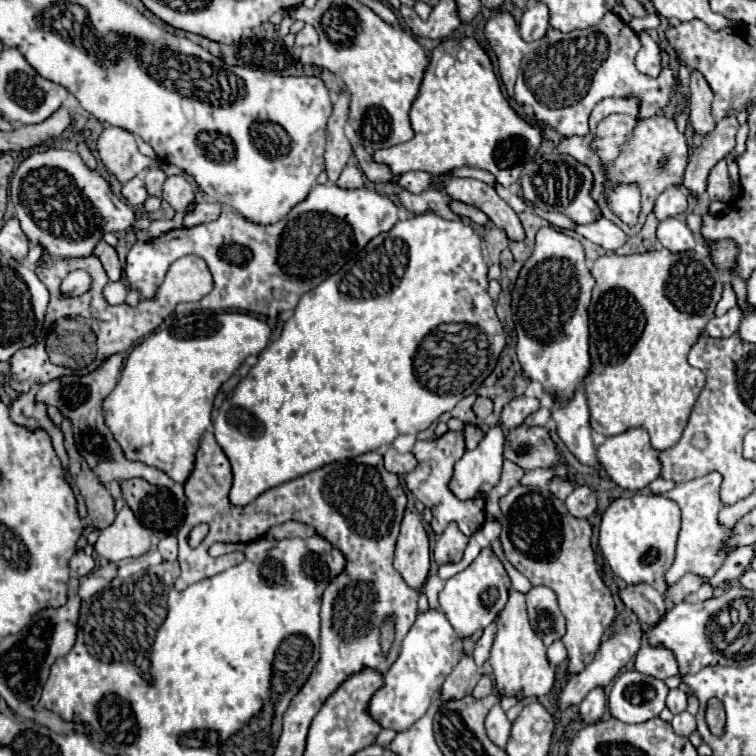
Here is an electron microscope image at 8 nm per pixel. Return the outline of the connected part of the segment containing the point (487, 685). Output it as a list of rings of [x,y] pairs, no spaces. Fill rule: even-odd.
[[[482,675],[482,677],[480,677],[480,681],[476,683],[476,687],[474,687],[472,695],[474,695],[476,699],[482,699],[482,697],[490,695],[492,691],[494,691],[494,683],[492,683],[492,679],[490,679],[488,675]]]

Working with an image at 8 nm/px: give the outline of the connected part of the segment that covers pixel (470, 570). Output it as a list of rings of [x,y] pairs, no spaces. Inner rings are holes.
[[[486,547],[464,571],[446,581],[438,599],[454,631],[460,637],[470,637],[474,631],[488,627],[496,619],[496,615],[504,609],[504,603],[508,601],[510,587],[512,583],[504,569],[504,563],[496,557],[496,553],[490,547]]]

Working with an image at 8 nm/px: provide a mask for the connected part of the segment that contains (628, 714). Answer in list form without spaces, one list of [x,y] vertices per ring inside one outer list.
[[[624,671],[614,679],[608,707],[610,715],[624,723],[642,723],[666,707],[666,683],[638,671]]]

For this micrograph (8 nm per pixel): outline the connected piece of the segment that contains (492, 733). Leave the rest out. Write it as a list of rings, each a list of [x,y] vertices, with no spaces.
[[[494,705],[490,709],[490,713],[486,715],[486,733],[488,737],[498,745],[498,747],[506,747],[506,741],[510,737],[510,721],[504,713],[504,709],[500,705]]]

